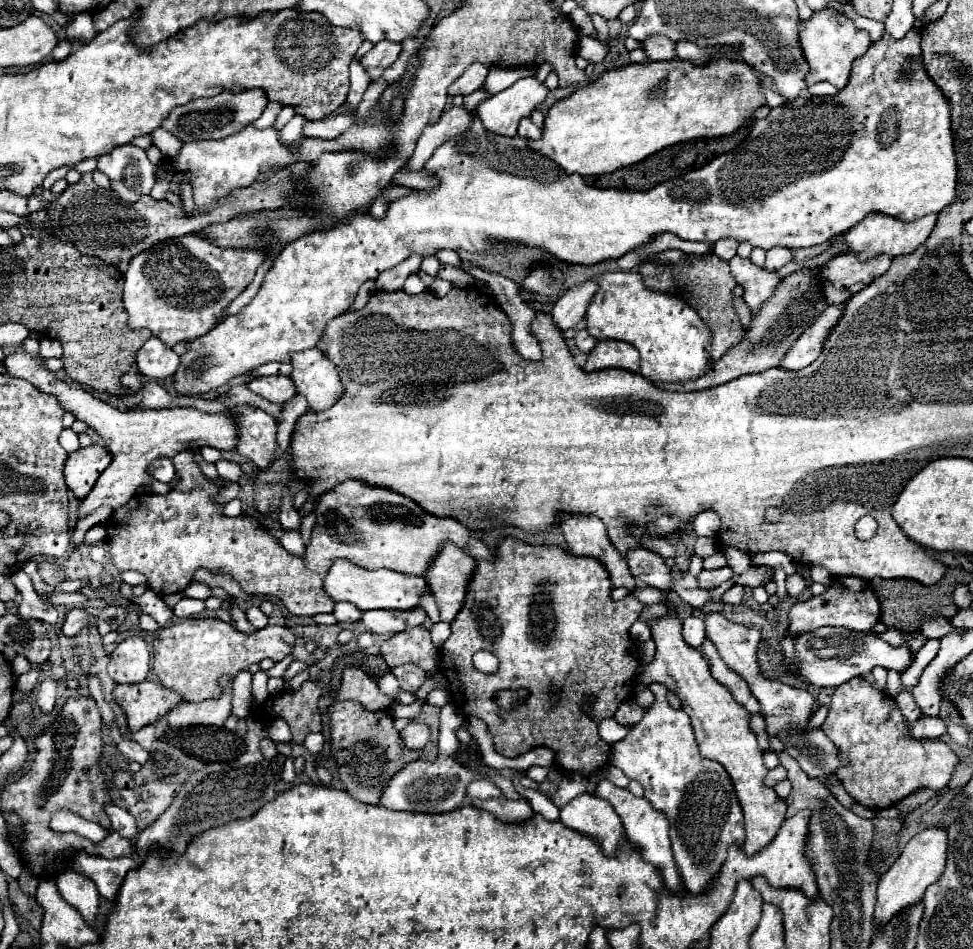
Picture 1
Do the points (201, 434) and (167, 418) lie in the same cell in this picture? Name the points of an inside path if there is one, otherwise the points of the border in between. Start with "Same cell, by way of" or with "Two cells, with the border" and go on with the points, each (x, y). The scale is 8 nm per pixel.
Same cell, by way of (196, 426)

